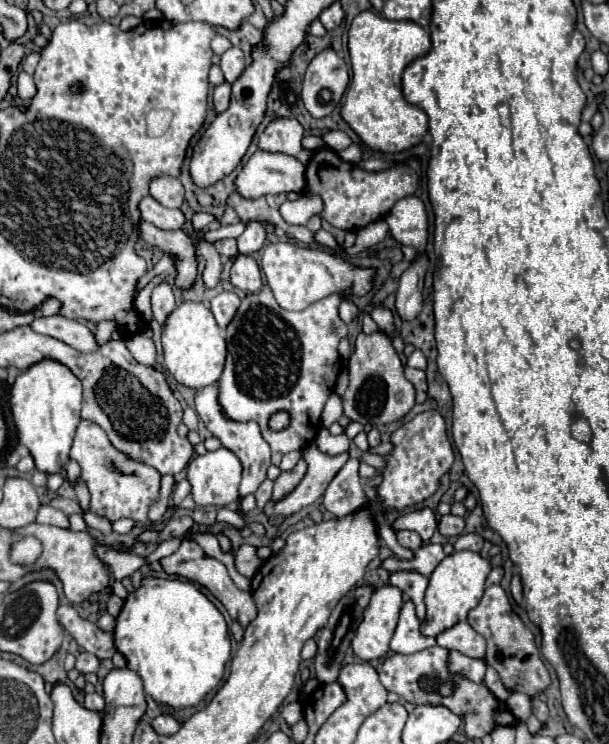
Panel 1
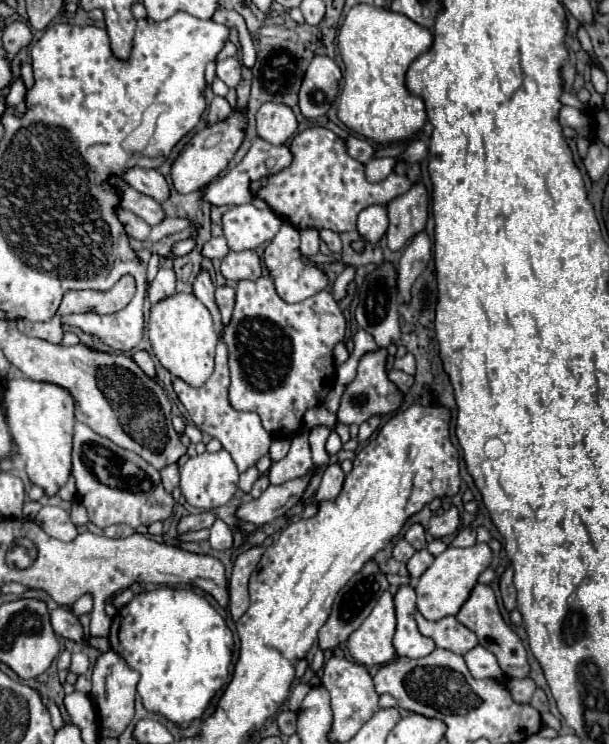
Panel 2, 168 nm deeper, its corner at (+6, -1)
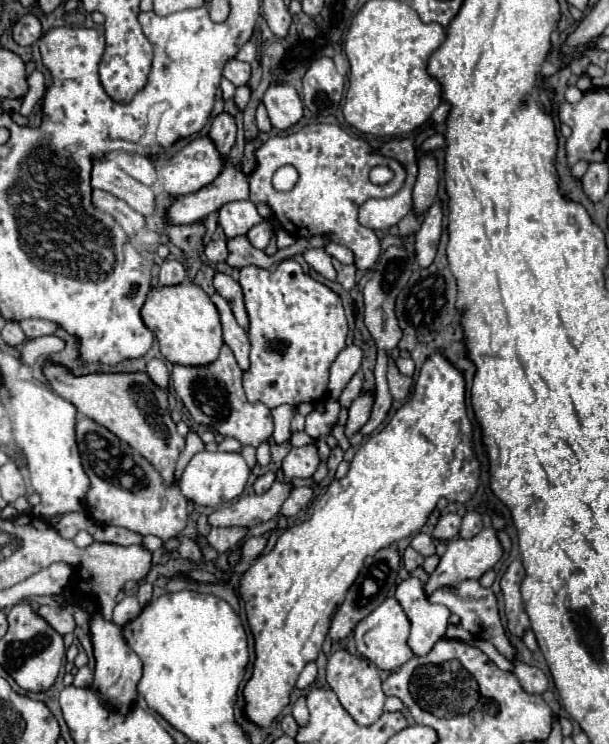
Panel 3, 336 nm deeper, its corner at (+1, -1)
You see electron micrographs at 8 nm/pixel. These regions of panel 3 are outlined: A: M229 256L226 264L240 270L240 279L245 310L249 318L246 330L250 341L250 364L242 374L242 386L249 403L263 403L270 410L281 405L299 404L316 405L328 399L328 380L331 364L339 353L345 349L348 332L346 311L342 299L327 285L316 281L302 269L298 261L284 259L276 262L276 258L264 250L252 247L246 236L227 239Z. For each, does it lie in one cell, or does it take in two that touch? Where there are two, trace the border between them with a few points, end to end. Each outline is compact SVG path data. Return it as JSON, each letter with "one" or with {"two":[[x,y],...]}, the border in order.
{"A":{"two":[[277,263],[270,268],[261,268],[250,264],[239,269]]}}

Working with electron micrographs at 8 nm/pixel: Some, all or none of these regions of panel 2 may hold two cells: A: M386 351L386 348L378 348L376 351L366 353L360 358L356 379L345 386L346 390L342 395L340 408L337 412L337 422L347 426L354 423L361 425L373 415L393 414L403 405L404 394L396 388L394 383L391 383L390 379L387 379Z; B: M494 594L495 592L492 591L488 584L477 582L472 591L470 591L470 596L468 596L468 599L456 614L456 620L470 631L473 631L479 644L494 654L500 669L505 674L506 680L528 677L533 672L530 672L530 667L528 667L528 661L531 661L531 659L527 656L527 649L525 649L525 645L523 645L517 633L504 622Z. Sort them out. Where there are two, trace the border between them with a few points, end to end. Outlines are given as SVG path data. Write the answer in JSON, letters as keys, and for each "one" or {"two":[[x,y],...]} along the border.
{"A":"one","B":"one"}

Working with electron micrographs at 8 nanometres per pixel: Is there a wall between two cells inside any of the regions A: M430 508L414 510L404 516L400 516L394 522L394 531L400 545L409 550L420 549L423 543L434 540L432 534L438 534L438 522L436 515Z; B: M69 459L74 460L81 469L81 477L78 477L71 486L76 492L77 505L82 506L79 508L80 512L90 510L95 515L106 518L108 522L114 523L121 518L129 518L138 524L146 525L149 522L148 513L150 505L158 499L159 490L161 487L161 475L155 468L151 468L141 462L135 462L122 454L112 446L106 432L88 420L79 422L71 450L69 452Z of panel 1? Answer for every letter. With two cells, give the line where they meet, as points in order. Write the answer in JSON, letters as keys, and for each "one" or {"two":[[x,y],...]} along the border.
{"A":{"two":[[395,531],[399,529],[413,530],[423,542]]},"B":{"two":[[81,477],[90,496],[88,502],[89,509]]}}

